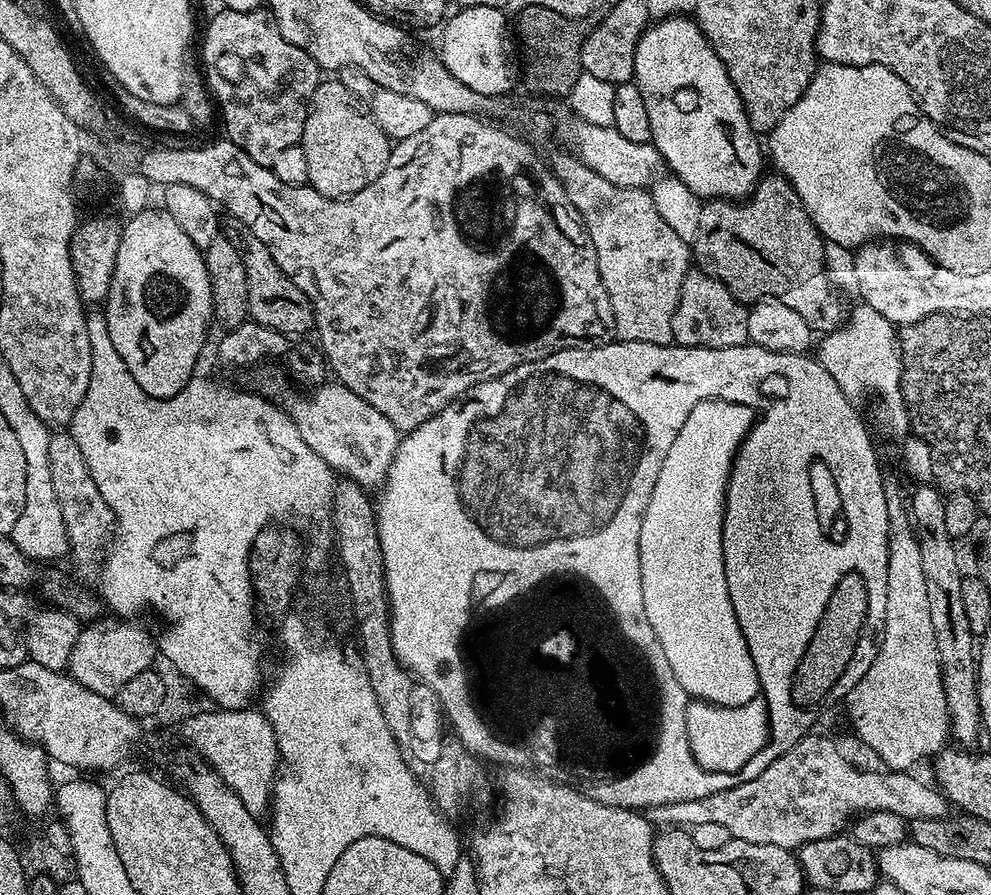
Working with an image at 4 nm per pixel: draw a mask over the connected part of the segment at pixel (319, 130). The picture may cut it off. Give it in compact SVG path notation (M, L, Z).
M339 78L321 79L312 95L310 108L299 142L310 169L308 184L331 200L342 200L358 194L358 190L366 190L366 186L386 170L386 162L392 153L388 135L361 107L352 92L342 86Z

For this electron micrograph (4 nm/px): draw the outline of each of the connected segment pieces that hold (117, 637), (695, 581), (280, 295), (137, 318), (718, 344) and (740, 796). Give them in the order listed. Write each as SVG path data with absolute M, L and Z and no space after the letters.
M104 618L99 622L92 622L81 627L78 642L74 642L74 650L70 650L70 658L66 667L67 675L77 680L83 688L94 690L94 694L109 698L115 697L116 692L122 690L122 686L126 686L126 682L130 682L130 678L134 678L134 674L149 671L153 667L152 659L157 659L158 656L157 641L146 629L139 628L136 624L128 624L132 622L121 622L116 618L111 619Z
M703 400L695 404L690 410L686 422L682 422L682 426L678 430L678 438L674 438L674 442L670 442L670 450L666 450L666 458L662 462L662 470L658 470L658 478L654 482L650 502L644 511L642 530L640 531L640 558L638 563L642 574L644 619L654 630L656 640L662 646L662 654L666 654L666 660L670 662L673 676L681 689L687 692L689 697L706 700L709 704L721 704L727 708L740 706L760 696L760 683L754 670L754 662L750 658L750 652L746 646L742 630L738 626L738 618L734 618L734 608L730 602L728 587L726 586L724 555L722 554L722 530L726 527L724 522L724 494L728 490L728 477L732 475L732 461L736 458L740 443L748 435L753 423L754 408L750 405L730 402L729 400Z
M228 216L223 221L222 235L230 242L230 246L234 246L234 250L238 250L242 266L246 266L249 317L257 324L283 332L289 338L311 333L314 328L312 304L306 294L302 294L302 290L298 290L298 286L294 286L290 277L280 269L278 262L274 262L267 246L258 238L254 238L252 231L237 216Z
M150 206L146 211L128 216L123 221L114 274L103 313L108 322L110 342L114 342L118 358L126 362L126 370L130 370L134 382L142 386L147 396L165 400L181 392L193 379L195 372L192 371L200 360L200 351L208 336L208 323L211 325L214 320L210 274L206 274L203 251L190 242L190 237L181 230L178 222L174 222L174 218L170 218L168 212L155 212L155 207Z
M699 270L689 271L682 282L678 304L674 310L672 319L672 338L677 345L685 348L729 348L730 346L742 346L749 343L748 331L746 330L746 318L748 308L722 286L713 276L707 276L705 272Z
M806 734L793 748L780 753L758 778L750 782L742 782L730 790L718 790L718 794L710 794L706 798L674 802L647 809L646 815L653 826L679 826L691 830L694 826L702 826L706 822L715 822L730 830L733 840L758 842L770 846L782 846L789 850L798 850L803 844L821 840L827 836L843 833L850 821L857 814L886 810L896 812L911 822L918 818L940 818L945 815L946 797L939 787L927 784L924 780L912 776L908 770L879 770L880 772L859 772L832 740L824 736Z

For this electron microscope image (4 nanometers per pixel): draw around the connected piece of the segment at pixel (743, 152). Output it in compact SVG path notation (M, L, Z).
M687 15L670 16L667 20L657 20L651 26L645 28L640 36L640 41L636 47L634 54L634 70L636 75L634 82L638 86L638 90L642 94L642 102L646 102L646 114L650 117L650 130L652 131L651 143L655 144L660 152L661 161L666 165L667 171L673 176L690 186L690 190L695 196L699 196L708 202L740 202L745 199L755 188L756 183L760 181L764 160L766 164L766 156L760 153L760 144L758 141L758 133L752 129L752 123L748 120L748 115L744 113L742 106L742 98L738 98L738 90L734 90L734 82L730 82L730 78L726 74L726 66L722 66L722 62L718 58L718 54L714 54L714 50L706 42L706 38L702 34L702 30L698 27L695 19L689 18Z

